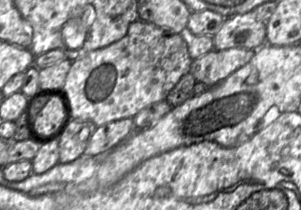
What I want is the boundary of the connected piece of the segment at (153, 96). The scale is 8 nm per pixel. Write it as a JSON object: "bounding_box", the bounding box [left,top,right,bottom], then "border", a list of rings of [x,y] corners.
{"bounding_box":[64,19,193,126],"border":[[[138,19],[119,41],[91,51],[72,61],[64,83],[74,119],[102,126],[111,121],[133,118],[142,109],[165,100],[182,76],[190,72],[193,59],[181,33],[168,32],[161,27]]]}

